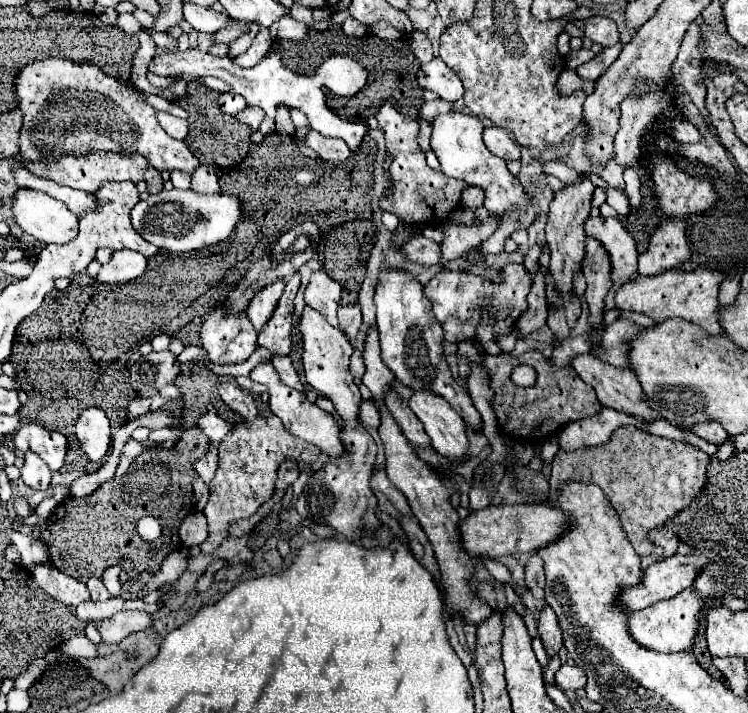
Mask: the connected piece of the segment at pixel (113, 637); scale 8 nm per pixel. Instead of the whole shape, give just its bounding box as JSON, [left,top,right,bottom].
[89,611,153,643]

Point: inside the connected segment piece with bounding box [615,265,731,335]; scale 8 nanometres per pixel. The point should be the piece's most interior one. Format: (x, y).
(692, 296)

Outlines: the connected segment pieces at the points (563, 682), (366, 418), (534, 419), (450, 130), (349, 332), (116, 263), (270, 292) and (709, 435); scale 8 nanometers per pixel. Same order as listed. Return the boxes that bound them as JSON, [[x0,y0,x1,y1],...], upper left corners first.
[[557,665,587,691],[359,401,381,429],[481,351,601,443],[431,111,529,217],[339,305,361,337],[95,249,147,283],[247,281,285,331],[687,423,729,445]]

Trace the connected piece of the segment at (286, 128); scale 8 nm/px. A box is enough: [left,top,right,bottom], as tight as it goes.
[277,105,295,135]

